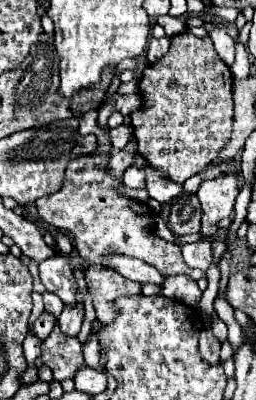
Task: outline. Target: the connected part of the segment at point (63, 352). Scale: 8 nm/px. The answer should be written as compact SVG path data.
M56 325L54 331L42 341L42 363L52 369L56 381L74 379L76 371L84 365L82 345L76 337L62 335L60 327Z

